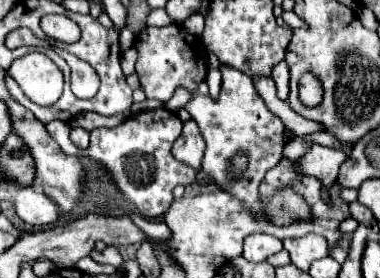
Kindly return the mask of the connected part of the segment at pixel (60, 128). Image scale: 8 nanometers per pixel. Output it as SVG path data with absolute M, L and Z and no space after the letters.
M167 108L157 110L145 110L129 116L123 124L115 128L97 128L91 132L91 144L89 148L81 150L73 146L69 138L69 124L61 120L53 120L45 124L51 138L61 146L65 154L75 154L79 158L89 158L99 162L103 168L107 168L107 174L115 180L117 188L123 192L125 200L135 204L141 216L147 218L159 218L165 214L165 210L173 202L173 188L183 184L193 184L197 172L189 166L183 166L171 156L171 146L181 134L181 120L175 112L169 112Z

